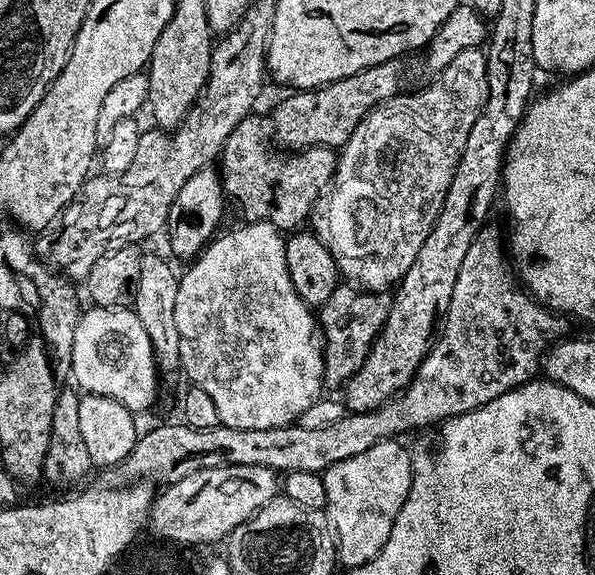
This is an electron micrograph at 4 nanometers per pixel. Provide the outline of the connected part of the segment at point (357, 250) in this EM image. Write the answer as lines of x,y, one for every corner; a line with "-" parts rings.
478,48
459,52
443,72
439,72
432,79
430,86
422,88
418,94
409,95
408,92
396,94
394,98
388,98
386,102
381,102
372,112
365,117
362,122
351,132
351,136
346,140
344,146
340,147
337,156
337,167
333,173
333,181
328,190
318,198
313,206
311,215
312,233
317,235
317,239
324,246
329,247
333,253
333,259
337,265
340,277
346,283
352,284
362,290
372,290
374,292
385,292
396,287
401,278
415,264
415,256
419,256
419,248
423,248
423,240
427,240
427,232
435,224
439,212
443,208
443,200
447,196
447,188
451,188
451,176
455,176
455,168
459,164
459,156
463,156
463,144
467,144
467,136
471,133
471,124
479,116
483,104
487,100
487,60
485,50

